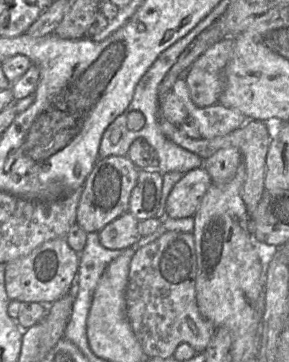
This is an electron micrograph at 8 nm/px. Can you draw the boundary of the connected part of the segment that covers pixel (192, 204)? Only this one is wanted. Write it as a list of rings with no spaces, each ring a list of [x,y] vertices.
[[[203,166],[185,173],[166,200],[166,216],[174,219],[194,216],[211,184],[211,176]]]

